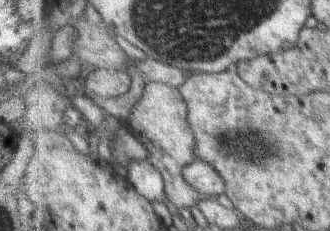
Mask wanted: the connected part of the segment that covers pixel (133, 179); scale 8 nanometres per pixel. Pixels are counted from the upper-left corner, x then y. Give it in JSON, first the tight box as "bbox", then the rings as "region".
{"bbox":[128,160,168,202],"region":[[[149,160],[133,162],[128,168],[128,180],[150,202],[168,202],[164,177]]]}

